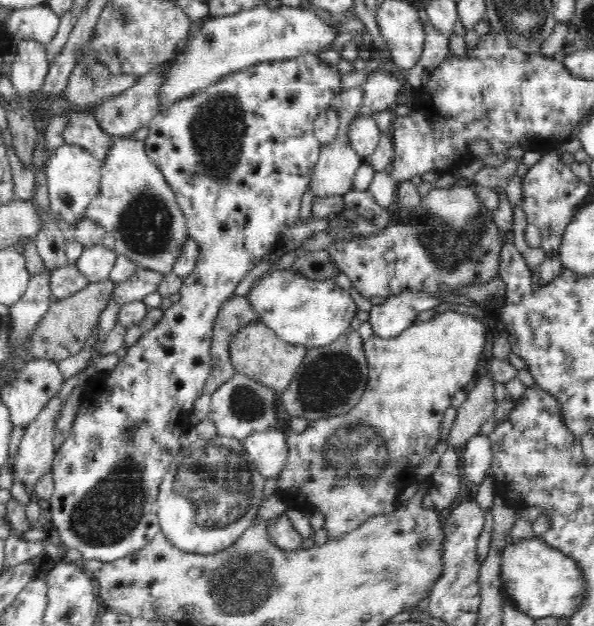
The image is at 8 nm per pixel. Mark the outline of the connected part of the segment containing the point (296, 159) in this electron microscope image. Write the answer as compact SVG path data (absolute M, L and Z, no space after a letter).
M304 53L302 56L291 58L290 60L269 62L253 66L241 74L233 74L229 78L217 82L203 92L185 101L178 102L170 106L164 113L157 113L151 121L151 128L148 138L144 141L148 148L148 157L159 167L165 175L166 181L175 193L177 204L185 217L187 233L189 238L197 245L198 257L195 270L192 274L185 277L185 285L181 287L179 296L175 298L173 304L163 313L161 320L145 333L145 336L134 344L127 352L122 352L119 364L114 368L110 375L96 375L89 381L86 391L83 391L77 418L73 423L71 434L65 442L56 449L56 455L52 464L54 492L48 500L51 513L53 513L52 524L57 528L60 540L68 549L78 550L86 561L111 562L137 550L144 548L160 532L158 524L158 512L156 503L158 500L158 489L168 473L171 462L175 459L178 452L182 451L181 434L189 430L189 412L193 408L195 401L204 392L204 384L209 376L210 340L213 322L219 312L221 305L235 294L235 288L243 282L243 279L261 260L279 244L283 242L283 234L289 232L293 226L297 226L299 210L303 196L310 186L310 182L315 172L317 163L320 160L321 146L314 136L315 122L321 114L335 106L335 96L343 92L342 76L339 68L335 64L321 64L321 56L318 53Z

